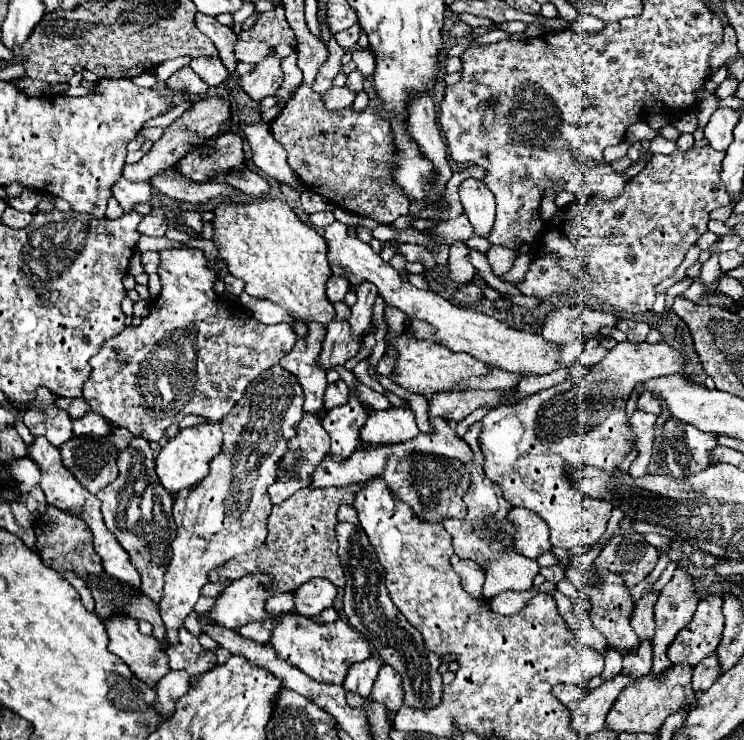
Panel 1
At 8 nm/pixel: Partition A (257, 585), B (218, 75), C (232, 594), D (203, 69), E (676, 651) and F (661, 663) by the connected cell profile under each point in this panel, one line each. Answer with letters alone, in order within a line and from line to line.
A C
B D
E
F

